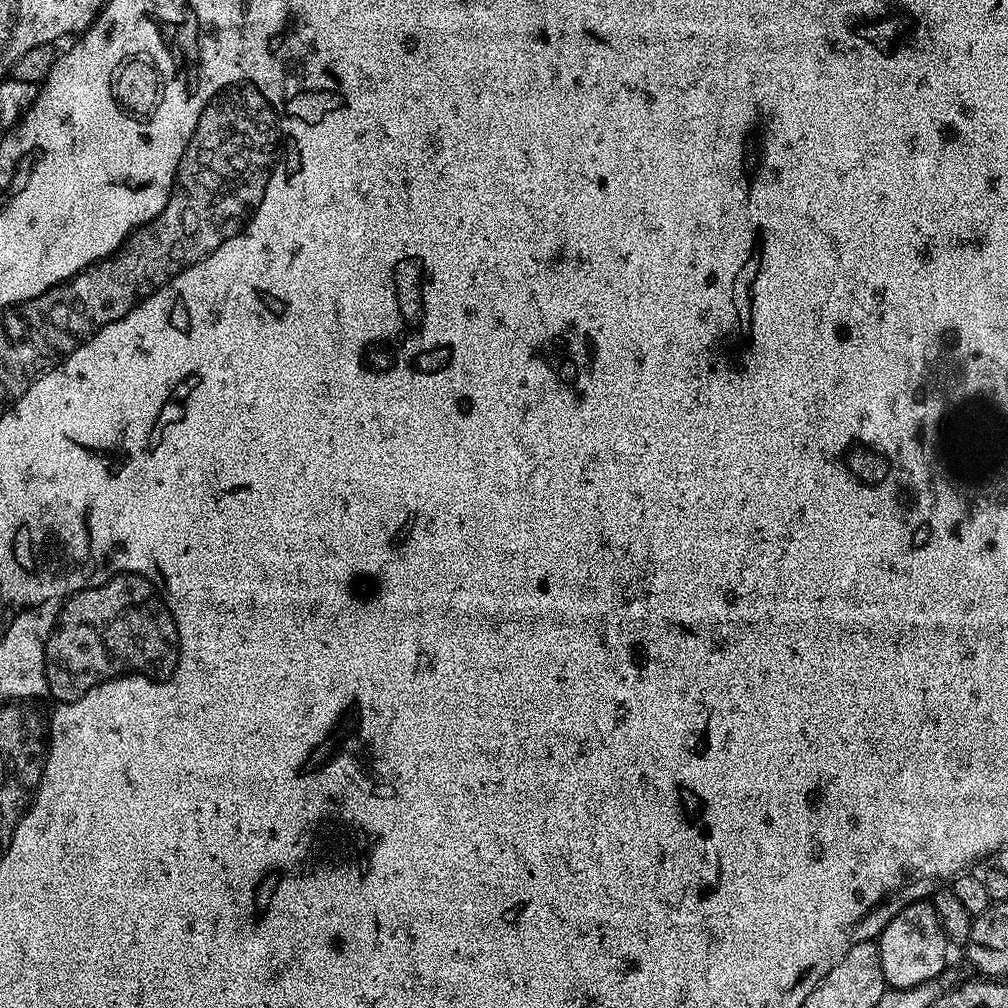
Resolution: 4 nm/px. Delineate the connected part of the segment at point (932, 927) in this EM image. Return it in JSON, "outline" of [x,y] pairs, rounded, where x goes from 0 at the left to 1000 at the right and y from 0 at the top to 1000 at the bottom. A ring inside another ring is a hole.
{"outline":[[[912,893],[899,899],[874,923],[871,930],[875,966],[882,981],[906,980],[909,976],[924,973],[937,960],[939,944],[942,943],[940,932],[933,918],[931,907],[921,893]]]}

